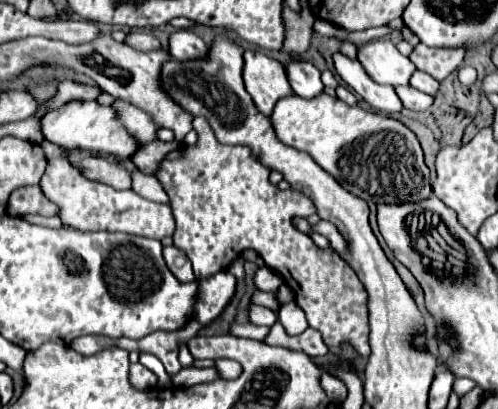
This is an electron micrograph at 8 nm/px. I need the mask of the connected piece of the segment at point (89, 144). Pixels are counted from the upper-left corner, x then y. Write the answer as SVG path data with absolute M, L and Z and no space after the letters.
M67 102L59 110L53 110L41 120L43 136L65 148L85 148L99 154L117 154L119 158L131 158L137 150L137 142L127 134L123 124L115 118L109 106L99 106L91 102Z

